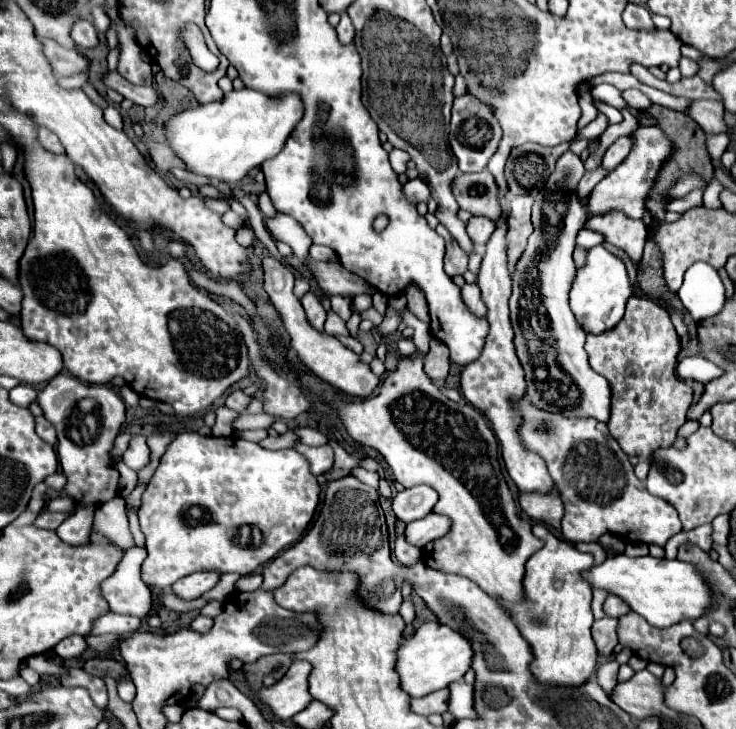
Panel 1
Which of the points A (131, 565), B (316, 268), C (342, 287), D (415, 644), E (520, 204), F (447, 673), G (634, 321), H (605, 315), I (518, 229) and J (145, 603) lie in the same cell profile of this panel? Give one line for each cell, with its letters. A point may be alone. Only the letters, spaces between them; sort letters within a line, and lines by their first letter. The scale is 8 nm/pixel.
A J
B C
D F
E I
G
H

